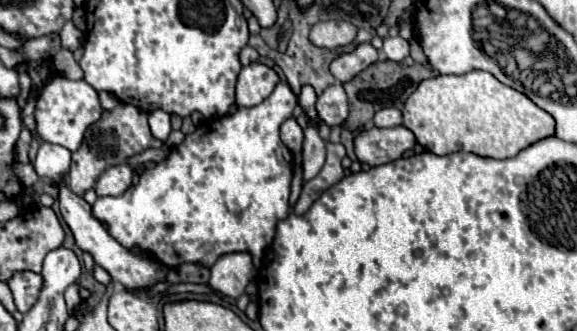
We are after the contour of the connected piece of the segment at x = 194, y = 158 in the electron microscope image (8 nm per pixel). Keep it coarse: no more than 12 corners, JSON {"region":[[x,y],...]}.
{"region":[[283,81],[149,165],[95,219],[157,263],[249,251],[287,217]]}

